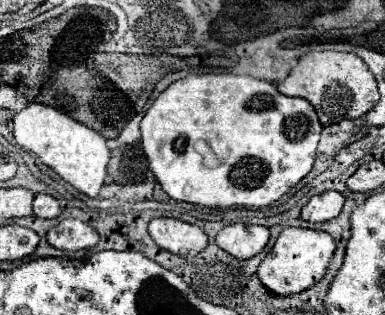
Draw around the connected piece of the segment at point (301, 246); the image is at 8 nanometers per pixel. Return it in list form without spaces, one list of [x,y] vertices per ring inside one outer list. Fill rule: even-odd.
[[[284,228],[276,238],[270,254],[258,266],[260,282],[278,296],[288,296],[314,286],[326,272],[334,252],[334,240],[328,232],[310,228]]]

